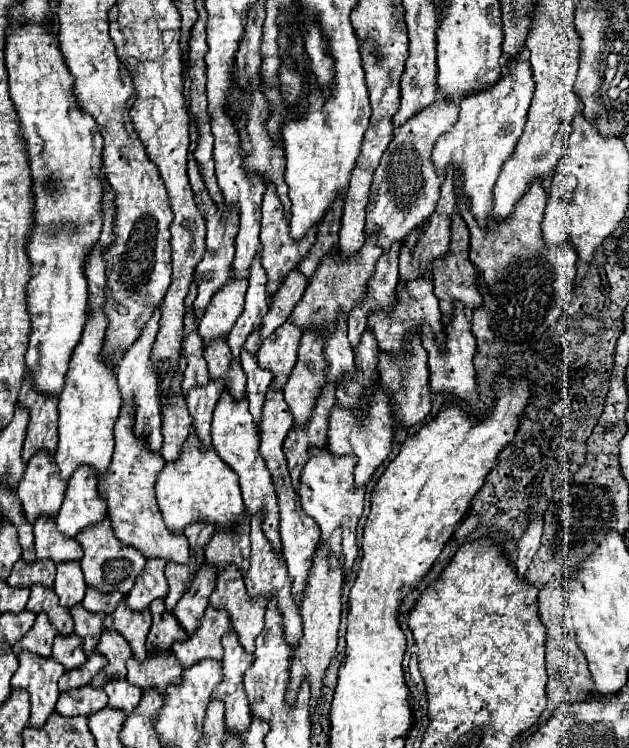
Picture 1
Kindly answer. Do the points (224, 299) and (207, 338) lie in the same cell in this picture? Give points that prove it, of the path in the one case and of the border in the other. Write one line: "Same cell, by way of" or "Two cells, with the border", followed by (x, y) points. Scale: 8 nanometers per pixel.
Same cell, by way of (210, 320)

